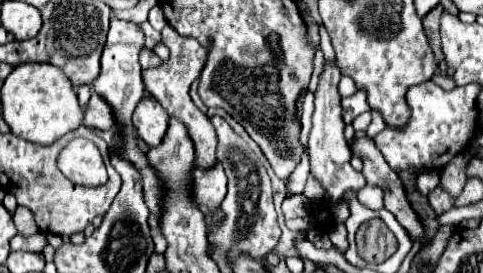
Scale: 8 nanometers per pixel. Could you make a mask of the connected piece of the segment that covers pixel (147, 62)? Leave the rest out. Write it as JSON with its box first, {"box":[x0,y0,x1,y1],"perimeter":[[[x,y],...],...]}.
{"box":[140,48,162,70],"perimeter":[[[144,48],[144,50],[140,52],[140,66],[142,66],[142,70],[146,70],[146,68],[156,68],[158,64],[162,64],[162,60],[160,60],[150,48]]]}

